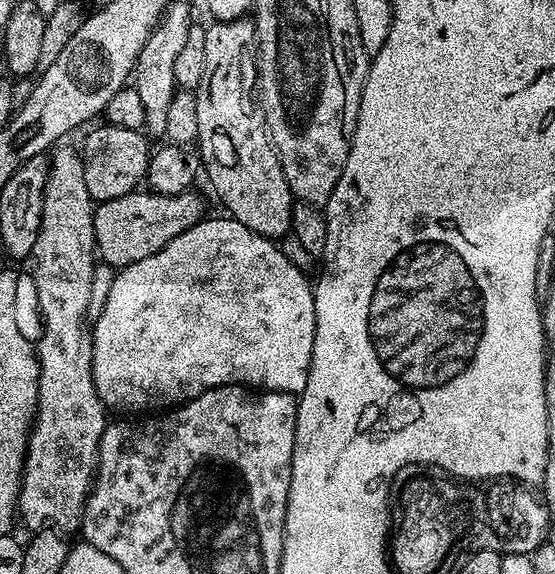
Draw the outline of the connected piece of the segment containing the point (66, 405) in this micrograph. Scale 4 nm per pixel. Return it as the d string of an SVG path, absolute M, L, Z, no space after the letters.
M60 146L51 153L48 177L42 198L42 224L38 226L38 242L30 257L32 288L40 307L44 329L40 341L35 341L36 356L40 360L36 419L28 433L28 455L24 458L24 476L20 479L20 496L16 500L18 520L31 530L59 530L69 534L81 527L84 503L92 491L96 474L96 455L106 423L106 409L98 398L92 377L92 333L84 328L84 319L90 315L90 286L92 271L98 263L96 235L94 234L94 201L86 190L84 157L79 151Z

